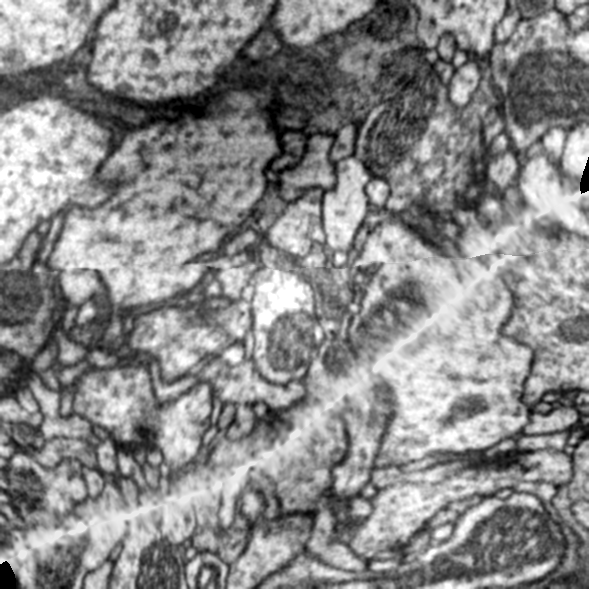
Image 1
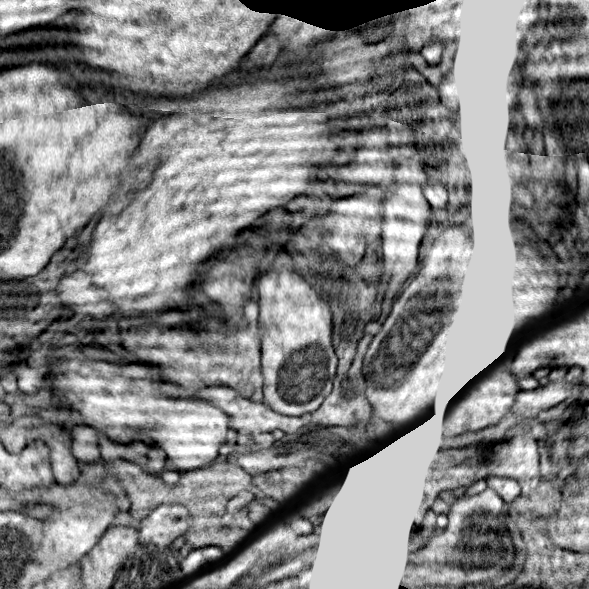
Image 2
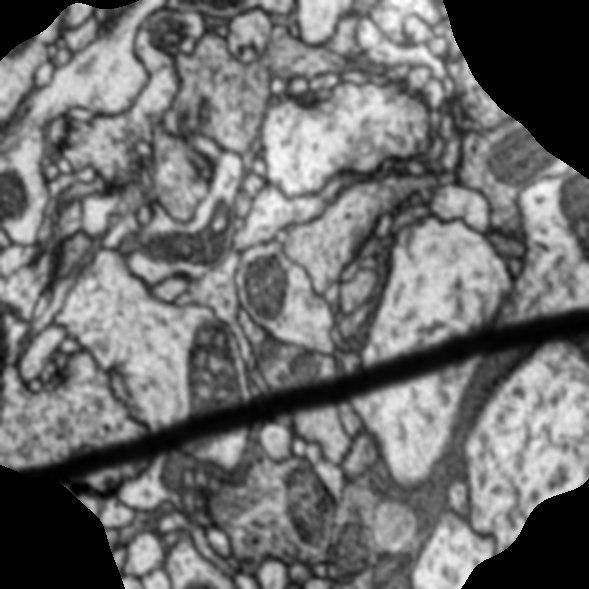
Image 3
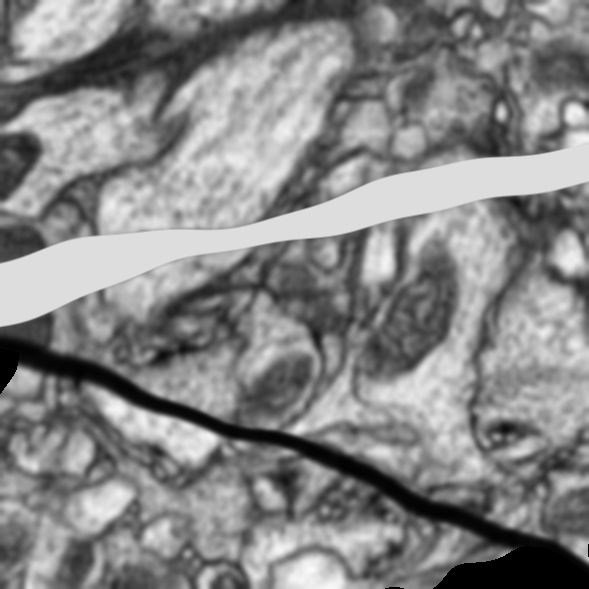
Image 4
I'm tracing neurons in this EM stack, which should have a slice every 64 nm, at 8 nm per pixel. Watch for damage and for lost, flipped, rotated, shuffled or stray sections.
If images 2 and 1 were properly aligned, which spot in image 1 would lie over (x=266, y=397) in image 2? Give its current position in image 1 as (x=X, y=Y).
(x=255, y=362)

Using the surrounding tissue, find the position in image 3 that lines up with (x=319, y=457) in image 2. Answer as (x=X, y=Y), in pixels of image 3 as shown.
(x=197, y=227)

